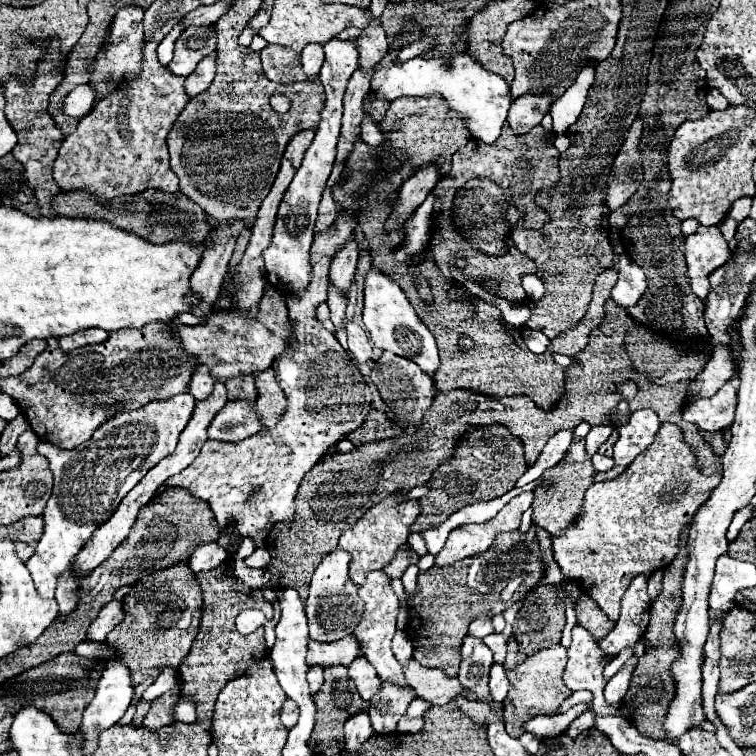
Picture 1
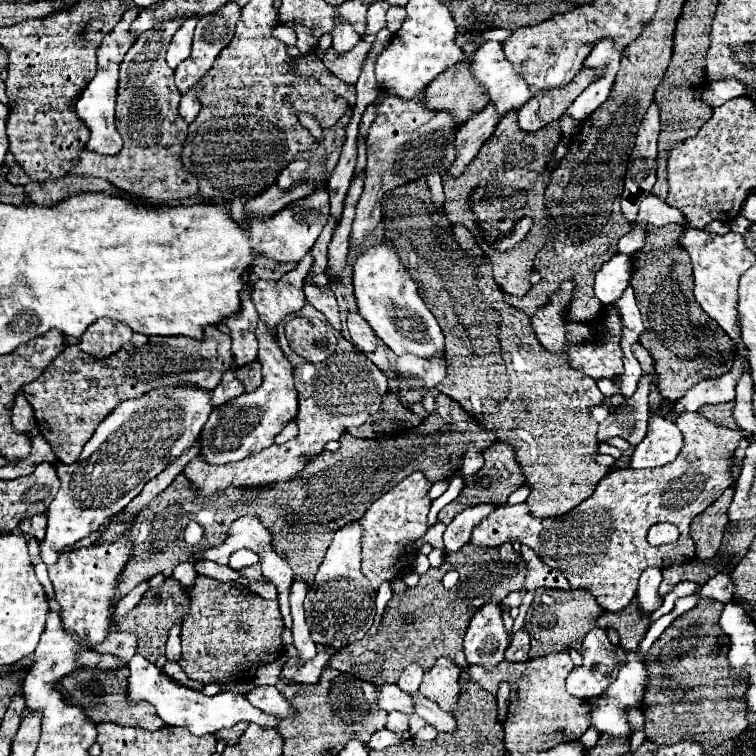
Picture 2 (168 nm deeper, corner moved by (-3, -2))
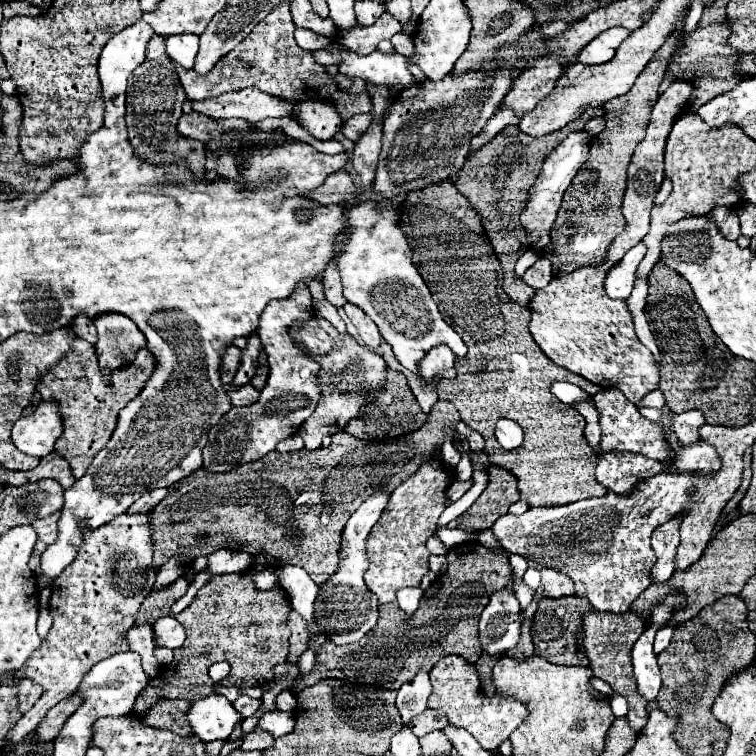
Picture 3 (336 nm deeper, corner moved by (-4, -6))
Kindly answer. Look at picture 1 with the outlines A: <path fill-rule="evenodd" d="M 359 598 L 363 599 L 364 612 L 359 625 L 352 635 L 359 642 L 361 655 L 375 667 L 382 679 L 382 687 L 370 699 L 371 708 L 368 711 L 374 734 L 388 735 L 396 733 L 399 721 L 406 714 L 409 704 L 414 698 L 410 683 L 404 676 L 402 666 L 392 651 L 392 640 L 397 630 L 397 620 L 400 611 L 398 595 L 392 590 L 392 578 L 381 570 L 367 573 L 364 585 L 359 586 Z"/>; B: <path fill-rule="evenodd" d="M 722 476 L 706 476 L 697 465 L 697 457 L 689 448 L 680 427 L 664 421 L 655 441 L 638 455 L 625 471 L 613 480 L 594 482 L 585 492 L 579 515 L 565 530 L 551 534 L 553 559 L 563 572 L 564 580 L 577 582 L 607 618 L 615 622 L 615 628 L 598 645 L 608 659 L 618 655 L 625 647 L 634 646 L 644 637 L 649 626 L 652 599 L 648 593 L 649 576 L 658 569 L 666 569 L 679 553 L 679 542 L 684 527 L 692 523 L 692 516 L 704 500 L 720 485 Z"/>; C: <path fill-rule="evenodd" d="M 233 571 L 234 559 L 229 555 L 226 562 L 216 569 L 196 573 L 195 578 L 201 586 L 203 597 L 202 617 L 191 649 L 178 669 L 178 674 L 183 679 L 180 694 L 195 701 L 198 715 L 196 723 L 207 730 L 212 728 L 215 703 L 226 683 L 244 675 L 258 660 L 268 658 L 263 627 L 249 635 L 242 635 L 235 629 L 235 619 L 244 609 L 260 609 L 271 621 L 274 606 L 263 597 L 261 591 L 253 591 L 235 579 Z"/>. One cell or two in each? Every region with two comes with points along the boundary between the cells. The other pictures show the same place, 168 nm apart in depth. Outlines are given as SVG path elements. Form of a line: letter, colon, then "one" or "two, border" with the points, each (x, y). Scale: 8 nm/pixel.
A: two, border (382, 682), (392, 682), (411, 690)
B: two, border (648, 576), (641, 573), (630, 581), (622, 594), (619, 603), (619, 615), (615, 622)
C: one

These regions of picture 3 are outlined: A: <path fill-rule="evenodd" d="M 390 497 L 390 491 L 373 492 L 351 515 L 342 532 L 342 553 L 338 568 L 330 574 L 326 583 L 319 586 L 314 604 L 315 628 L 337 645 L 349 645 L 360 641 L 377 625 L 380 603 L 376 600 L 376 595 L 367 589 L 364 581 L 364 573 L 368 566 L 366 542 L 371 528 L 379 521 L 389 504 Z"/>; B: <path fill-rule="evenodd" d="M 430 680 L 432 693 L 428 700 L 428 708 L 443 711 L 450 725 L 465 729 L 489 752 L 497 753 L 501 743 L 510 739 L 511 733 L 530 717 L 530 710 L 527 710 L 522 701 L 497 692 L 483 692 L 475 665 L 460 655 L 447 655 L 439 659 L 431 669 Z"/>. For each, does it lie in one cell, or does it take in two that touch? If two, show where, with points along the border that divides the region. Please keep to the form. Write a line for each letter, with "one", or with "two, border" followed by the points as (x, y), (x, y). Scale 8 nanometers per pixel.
A: one
B: one

